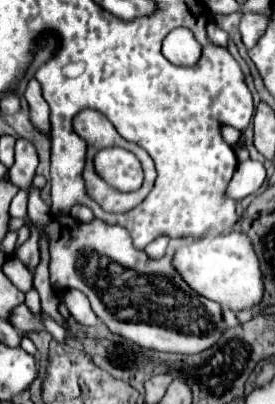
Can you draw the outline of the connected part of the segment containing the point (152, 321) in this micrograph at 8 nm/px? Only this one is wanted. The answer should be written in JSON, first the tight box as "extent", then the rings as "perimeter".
{"extent":[47,216,225,354],"perimeter":[[[55,216],[47,226],[47,234],[51,238],[49,270],[53,290],[81,290],[89,298],[93,312],[113,334],[141,348],[177,354],[197,354],[221,338],[225,330],[221,306],[189,288],[171,264],[177,242],[183,240],[173,240],[163,258],[151,260],[131,244],[125,228],[101,220],[85,224],[71,216]]]}

